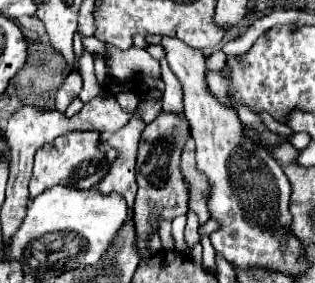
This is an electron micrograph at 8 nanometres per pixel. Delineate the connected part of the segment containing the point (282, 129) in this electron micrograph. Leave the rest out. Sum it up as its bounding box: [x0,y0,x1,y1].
[259,113,293,135]

